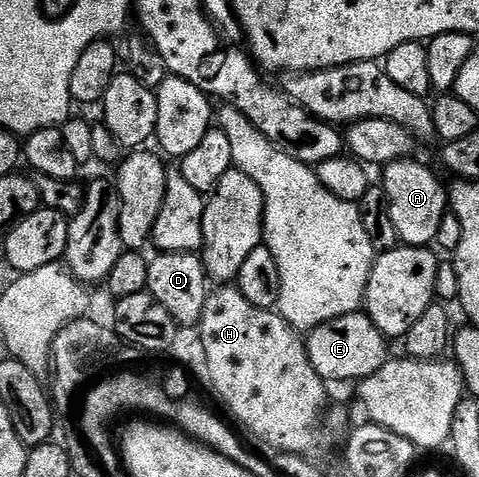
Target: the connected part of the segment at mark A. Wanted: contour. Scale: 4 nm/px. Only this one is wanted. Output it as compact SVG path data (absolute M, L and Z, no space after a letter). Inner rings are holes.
M415 159L393 161L382 170L380 188L386 192L388 199L388 215L392 215L392 227L396 227L399 242L406 247L430 247L435 244L437 231L440 229L441 219L448 212L448 189L438 182L438 177L426 165L421 165Z

